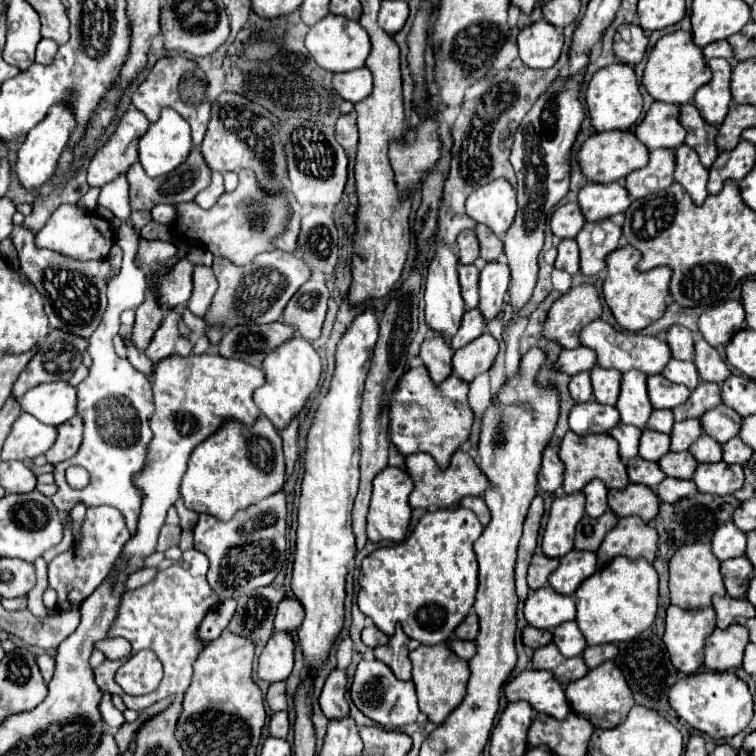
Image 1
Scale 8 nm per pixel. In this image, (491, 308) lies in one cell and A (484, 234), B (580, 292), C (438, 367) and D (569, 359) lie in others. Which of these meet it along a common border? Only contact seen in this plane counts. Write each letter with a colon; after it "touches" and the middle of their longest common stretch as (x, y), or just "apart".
A: touches (488, 261)
B: apart
C: apart
D: apart

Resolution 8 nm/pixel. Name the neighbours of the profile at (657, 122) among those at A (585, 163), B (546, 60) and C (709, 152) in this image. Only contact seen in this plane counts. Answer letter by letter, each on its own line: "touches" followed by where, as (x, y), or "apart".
A: touches (640, 141)
B: apart
C: touches (681, 124)

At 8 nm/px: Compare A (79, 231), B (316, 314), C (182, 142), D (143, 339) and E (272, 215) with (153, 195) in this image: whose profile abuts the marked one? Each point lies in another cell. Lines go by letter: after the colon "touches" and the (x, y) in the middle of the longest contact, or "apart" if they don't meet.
A: apart
B: apart
C: touches (165, 174)
D: apart
E: touches (184, 203)

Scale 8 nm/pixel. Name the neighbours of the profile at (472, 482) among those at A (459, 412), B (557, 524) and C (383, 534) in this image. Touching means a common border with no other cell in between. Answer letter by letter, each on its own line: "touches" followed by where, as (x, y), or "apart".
A: touches (433, 458)
B: apart
C: touches (412, 487)

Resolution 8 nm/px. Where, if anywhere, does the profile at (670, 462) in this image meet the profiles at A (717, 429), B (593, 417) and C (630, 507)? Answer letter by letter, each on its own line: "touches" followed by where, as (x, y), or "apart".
A: apart
B: apart
C: apart

